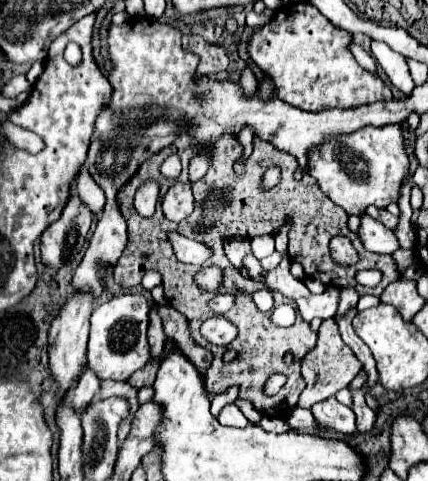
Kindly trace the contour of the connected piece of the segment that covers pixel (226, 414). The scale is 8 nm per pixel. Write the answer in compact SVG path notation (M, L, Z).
M235 403L225 405L225 407L221 409L221 413L219 413L217 419L219 419L223 425L227 425L227 427L245 427L245 425L249 425L247 417L239 411L239 407L237 407Z

